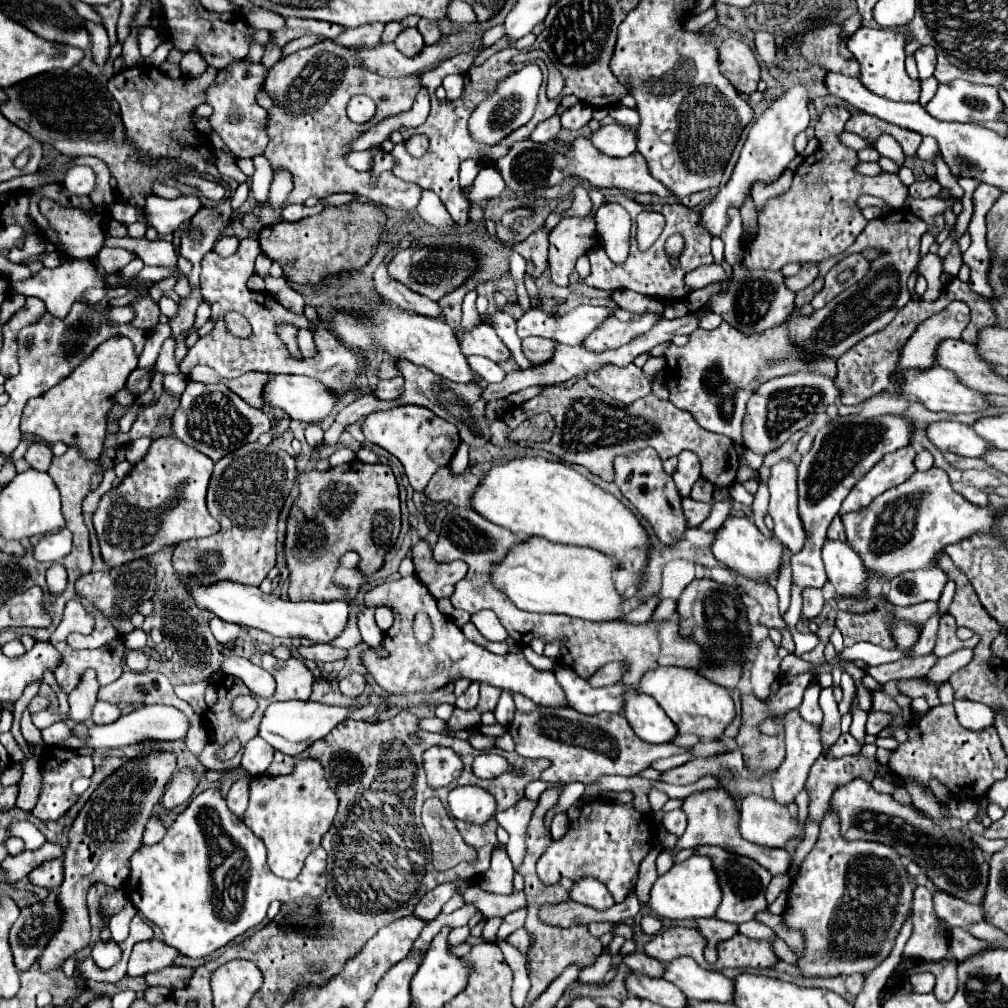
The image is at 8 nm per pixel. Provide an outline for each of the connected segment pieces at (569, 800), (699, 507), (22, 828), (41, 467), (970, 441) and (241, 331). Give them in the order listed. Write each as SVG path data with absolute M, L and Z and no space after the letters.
M569 783L569 785L565 785L558 804L545 816L545 825L549 828L554 815L560 811L567 811L583 795L583 791L585 791L583 783Z
M691 497L683 499L683 511L685 517L689 519L689 527L699 527L711 513L713 503L701 503L701 501L693 501Z
M17 821L17 823L13 823L11 835L23 839L25 849L39 849L39 847L45 843L43 833L41 833L35 825L31 825L31 823L27 823L27 821Z
M33 443L29 445L29 449L25 451L23 459L37 471L47 471L49 465L51 465L51 459L53 459L53 453L49 447L45 447L43 443Z
M939 421L929 425L927 435L941 451L951 451L963 457L983 457L993 447L983 437L979 437L973 427L953 421Z
M225 313L223 321L225 321L225 329L231 335L243 337L243 339L251 335L251 325L249 325L249 321L243 315L239 315L239 313Z

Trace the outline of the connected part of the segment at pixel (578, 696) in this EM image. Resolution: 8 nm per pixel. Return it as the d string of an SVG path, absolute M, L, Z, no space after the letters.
M555 667L557 681L561 681L561 687L565 689L565 695L569 697L569 703L575 711L585 715L597 715L597 713L623 713L623 695L625 685L615 683L609 687L591 687L587 681L581 681L569 667Z

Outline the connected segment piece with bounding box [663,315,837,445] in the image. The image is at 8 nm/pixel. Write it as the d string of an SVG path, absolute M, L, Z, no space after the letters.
M791 315L781 325L775 325L765 333L755 335L745 335L723 321L713 331L697 329L689 335L689 343L683 347L671 343L663 354L667 362L665 383L671 391L669 401L675 407L691 413L703 429L727 435L737 445L743 445L741 423L745 415L745 405L763 381L801 371L827 375L831 379L835 379L837 375L835 357L811 355L805 353L799 345L793 345L793 339L787 331L789 319Z

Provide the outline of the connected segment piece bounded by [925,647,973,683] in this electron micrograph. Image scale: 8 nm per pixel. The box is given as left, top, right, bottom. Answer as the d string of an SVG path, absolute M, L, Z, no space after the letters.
M965 647L965 649L957 649L955 653L947 655L947 657L941 657L927 673L925 679L931 679L933 683L943 683L947 681L957 669L961 669L963 665L967 665L973 657L973 649Z

